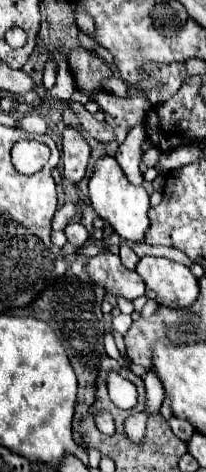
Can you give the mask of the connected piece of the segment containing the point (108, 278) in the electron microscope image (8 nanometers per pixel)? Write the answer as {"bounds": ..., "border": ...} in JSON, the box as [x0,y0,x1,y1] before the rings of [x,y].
{"bounds":[87,249,145,301],"border":[[[107,249],[101,251],[99,255],[87,259],[89,277],[115,297],[125,297],[125,299],[133,301],[133,299],[145,295],[143,279],[135,271],[127,269],[117,259],[119,259],[119,255],[111,253]]]}

